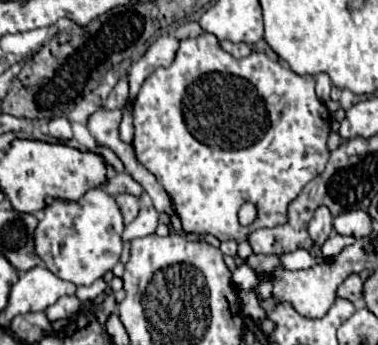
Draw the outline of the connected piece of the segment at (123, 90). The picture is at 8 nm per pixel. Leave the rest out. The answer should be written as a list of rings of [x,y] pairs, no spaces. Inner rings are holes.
[[[120,80],[114,90],[110,92],[108,100],[106,100],[106,108],[108,110],[114,110],[114,108],[122,108],[128,100],[128,82],[126,80]]]

